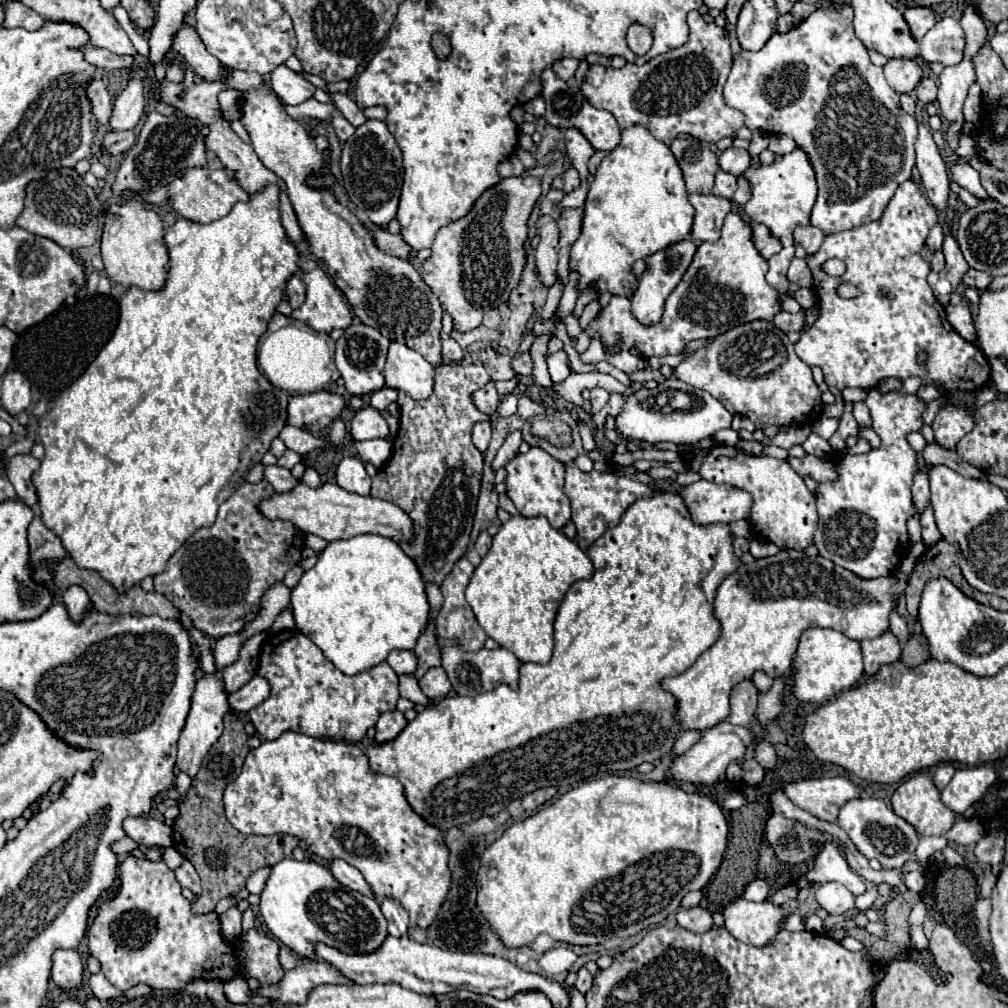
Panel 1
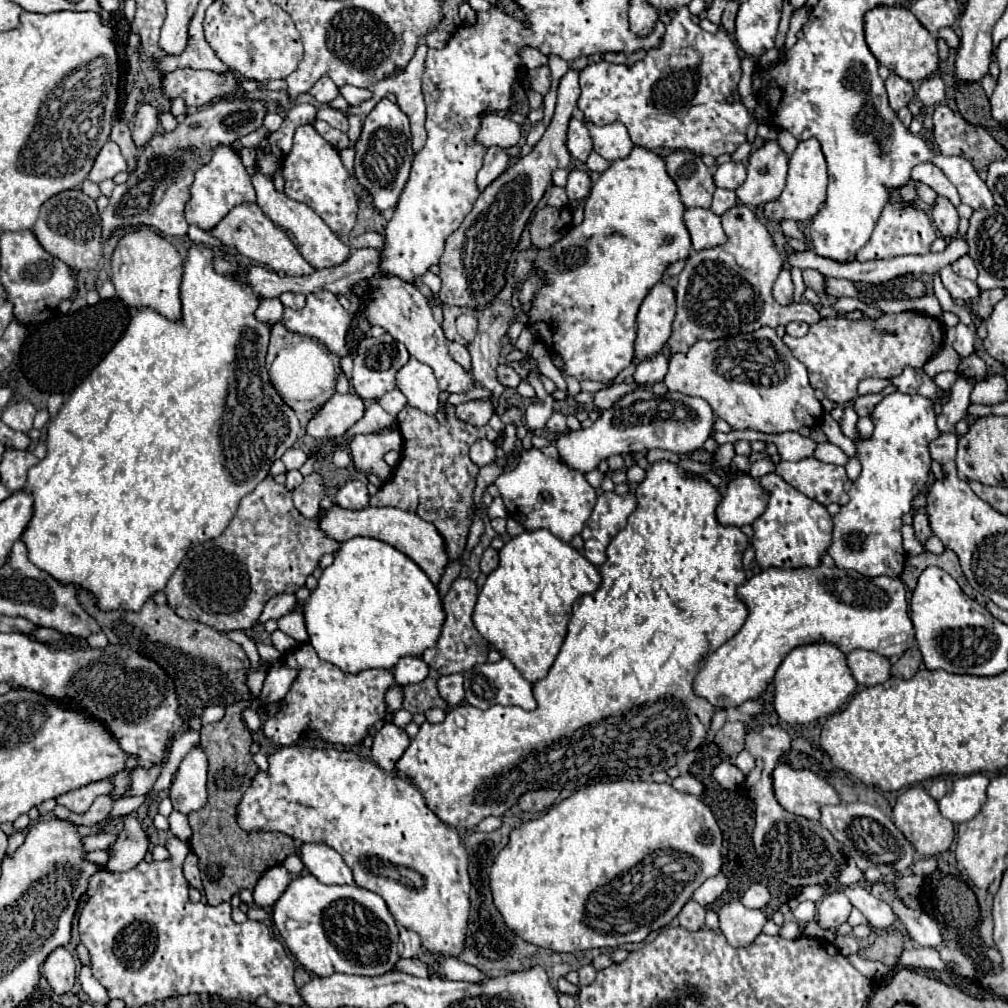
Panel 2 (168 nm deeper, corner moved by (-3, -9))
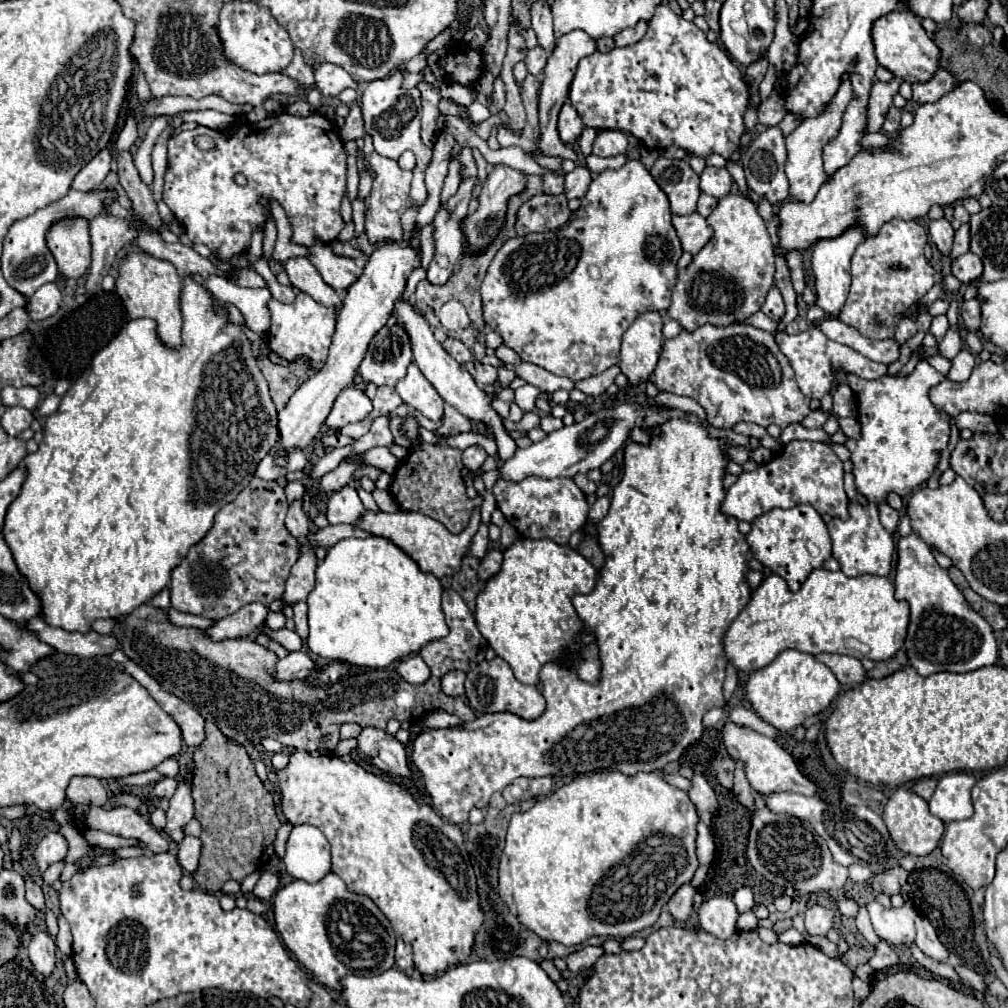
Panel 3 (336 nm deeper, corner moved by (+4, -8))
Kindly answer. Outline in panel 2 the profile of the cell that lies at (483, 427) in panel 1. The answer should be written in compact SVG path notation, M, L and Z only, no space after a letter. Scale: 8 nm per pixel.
M478 440L470 446L470 460L476 464L476 466L486 466L486 464L492 464L496 460L496 454L494 454L496 446L488 440Z

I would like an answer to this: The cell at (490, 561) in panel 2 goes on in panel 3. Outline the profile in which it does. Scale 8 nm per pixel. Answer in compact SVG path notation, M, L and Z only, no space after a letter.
M491 549L487 551L487 555L481 559L479 563L479 569L477 569L477 577L481 581L487 581L489 577L493 577L499 569L501 569L501 563L503 563L503 553L499 549Z

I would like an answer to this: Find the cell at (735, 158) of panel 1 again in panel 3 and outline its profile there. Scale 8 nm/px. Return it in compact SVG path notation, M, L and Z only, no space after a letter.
M705 167L705 171L701 173L701 191L709 193L713 197L725 197L729 193L733 185L733 177L731 173L723 167Z

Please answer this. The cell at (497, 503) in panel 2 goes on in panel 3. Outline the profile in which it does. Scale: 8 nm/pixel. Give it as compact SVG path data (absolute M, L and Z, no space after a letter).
M481 523L479 531L475 533L475 537L471 541L471 555L481 559L487 553L487 545L489 545L488 525Z

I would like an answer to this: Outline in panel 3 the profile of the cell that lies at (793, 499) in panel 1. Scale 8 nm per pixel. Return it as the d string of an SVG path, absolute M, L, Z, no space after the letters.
M795 505L791 509L771 509L763 515L759 515L753 523L751 523L751 531L745 535L753 557L763 563L765 567L769 567L773 573L781 575L791 591L799 591L803 581L807 581L809 573L813 569L819 569L823 565L825 559L831 557L831 537L827 533L827 525L823 521L823 517L811 507L811 505Z

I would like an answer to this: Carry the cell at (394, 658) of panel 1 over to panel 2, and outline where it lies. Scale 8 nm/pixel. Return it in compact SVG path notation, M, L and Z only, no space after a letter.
M406 656L394 668L394 680L400 686L422 682L426 676L428 676L428 664L420 656Z

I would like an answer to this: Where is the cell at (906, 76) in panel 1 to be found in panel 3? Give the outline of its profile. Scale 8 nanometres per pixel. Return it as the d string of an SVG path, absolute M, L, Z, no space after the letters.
M897 79L887 81L887 83L881 83L881 81L873 83L871 97L869 97L869 123L867 123L867 129L871 133L881 131L885 115L893 107L893 97L897 95L897 91L899 91Z

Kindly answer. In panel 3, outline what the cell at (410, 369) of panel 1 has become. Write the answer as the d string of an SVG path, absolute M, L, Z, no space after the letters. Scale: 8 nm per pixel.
M415 363L409 365L407 375L399 379L395 389L407 405L421 411L431 421L439 421L443 417L443 399L439 397L435 387L423 377Z

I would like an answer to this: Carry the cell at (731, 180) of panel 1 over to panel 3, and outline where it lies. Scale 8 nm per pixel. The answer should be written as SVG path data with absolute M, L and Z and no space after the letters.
M701 193L699 197L699 203L697 203L697 211L703 215L703 217L709 217L711 211L717 207L719 199L713 197L713 195L707 195L707 193Z

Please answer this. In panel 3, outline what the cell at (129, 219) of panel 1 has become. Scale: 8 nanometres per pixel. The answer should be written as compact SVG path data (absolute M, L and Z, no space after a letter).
M127 253L119 261L117 269L117 279L115 279L115 291L121 297L127 313L131 319L137 317L149 317L157 321L157 333L161 341L167 347L179 347L181 345L181 309L179 309L179 297L181 297L181 285L183 277L171 265L169 261L159 261L157 257L151 257L147 253Z

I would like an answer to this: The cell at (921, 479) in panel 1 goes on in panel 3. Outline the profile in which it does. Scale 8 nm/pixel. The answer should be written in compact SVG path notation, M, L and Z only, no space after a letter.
M917 533L901 537L897 543L897 553L899 553L899 559L897 559L897 573L895 573L895 597L899 601L907 601L911 607L911 621L909 621L909 631L905 639L905 649L907 649L909 663L919 671L919 675L927 677L939 671L967 673L987 665L995 665L999 653L997 653L997 641L991 625L965 601L961 591L949 579L947 571L943 571L937 565L935 557L931 555L923 539Z

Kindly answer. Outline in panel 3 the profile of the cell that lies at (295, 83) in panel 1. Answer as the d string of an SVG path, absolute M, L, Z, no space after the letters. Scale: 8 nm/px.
M323 63L315 69L315 85L323 97L337 97L347 87L359 89L359 85L349 77L345 69L331 63Z

